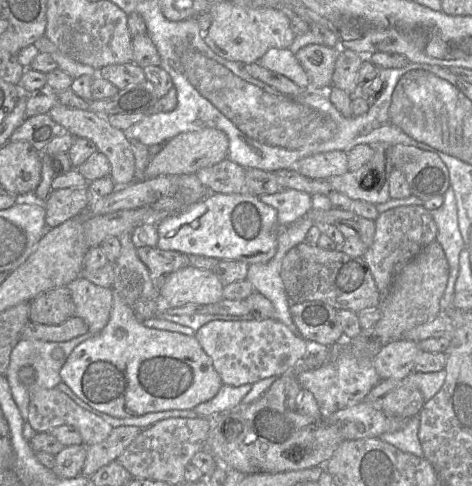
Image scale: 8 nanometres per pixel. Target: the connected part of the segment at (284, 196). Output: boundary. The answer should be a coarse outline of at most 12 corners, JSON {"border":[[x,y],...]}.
{"border":[[285,188],[257,196],[288,227],[311,209],[311,195]]}

